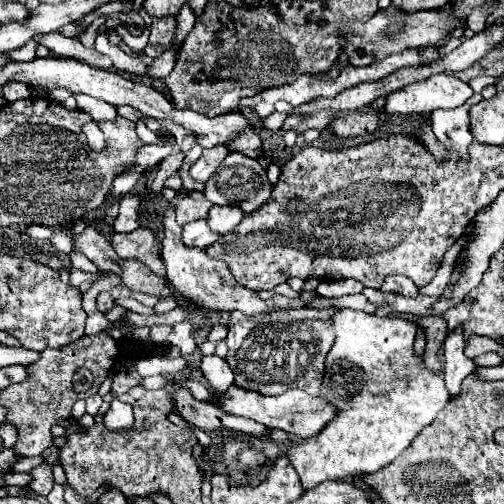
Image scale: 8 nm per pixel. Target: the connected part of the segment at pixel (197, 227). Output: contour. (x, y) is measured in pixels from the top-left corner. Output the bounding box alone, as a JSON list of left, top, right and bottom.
[183,218,221,250]

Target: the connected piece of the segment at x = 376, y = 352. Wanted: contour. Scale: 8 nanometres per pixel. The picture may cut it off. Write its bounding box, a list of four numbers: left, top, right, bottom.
[285,308,451,490]

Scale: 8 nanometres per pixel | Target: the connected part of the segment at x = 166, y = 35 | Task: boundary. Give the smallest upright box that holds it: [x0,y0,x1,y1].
[143,16,177,58]

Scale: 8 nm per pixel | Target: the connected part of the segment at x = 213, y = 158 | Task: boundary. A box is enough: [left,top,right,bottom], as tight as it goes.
[190,146,228,183]

